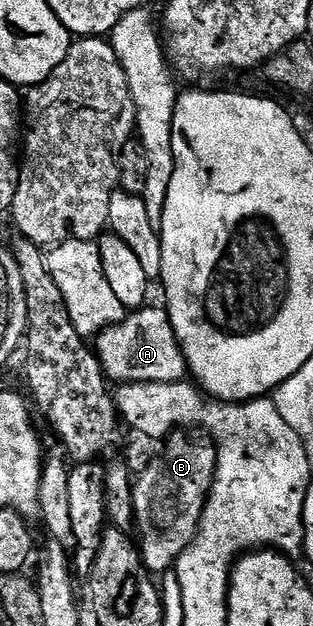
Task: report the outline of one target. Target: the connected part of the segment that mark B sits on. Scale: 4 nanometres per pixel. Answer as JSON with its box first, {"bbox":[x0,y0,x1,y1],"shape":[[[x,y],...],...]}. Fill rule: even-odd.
{"bbox":[132,429,216,573],"shape":[[[177,429],[168,435],[162,443],[164,448],[153,454],[148,468],[139,472],[132,483],[134,531],[140,534],[138,551],[144,567],[152,573],[164,571],[167,567],[169,570],[188,547],[200,520],[204,500],[208,498],[208,490],[216,477],[216,444],[203,434],[188,433]]]}

